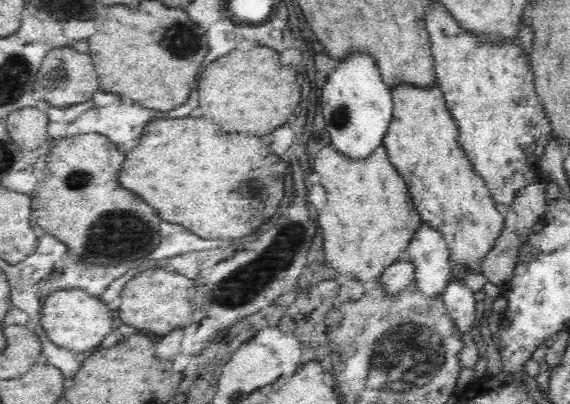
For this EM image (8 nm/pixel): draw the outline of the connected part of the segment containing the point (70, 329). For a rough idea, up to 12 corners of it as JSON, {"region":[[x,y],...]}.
{"region":[[82,289],[45,300],[57,346],[86,352],[112,332],[112,312]]}

